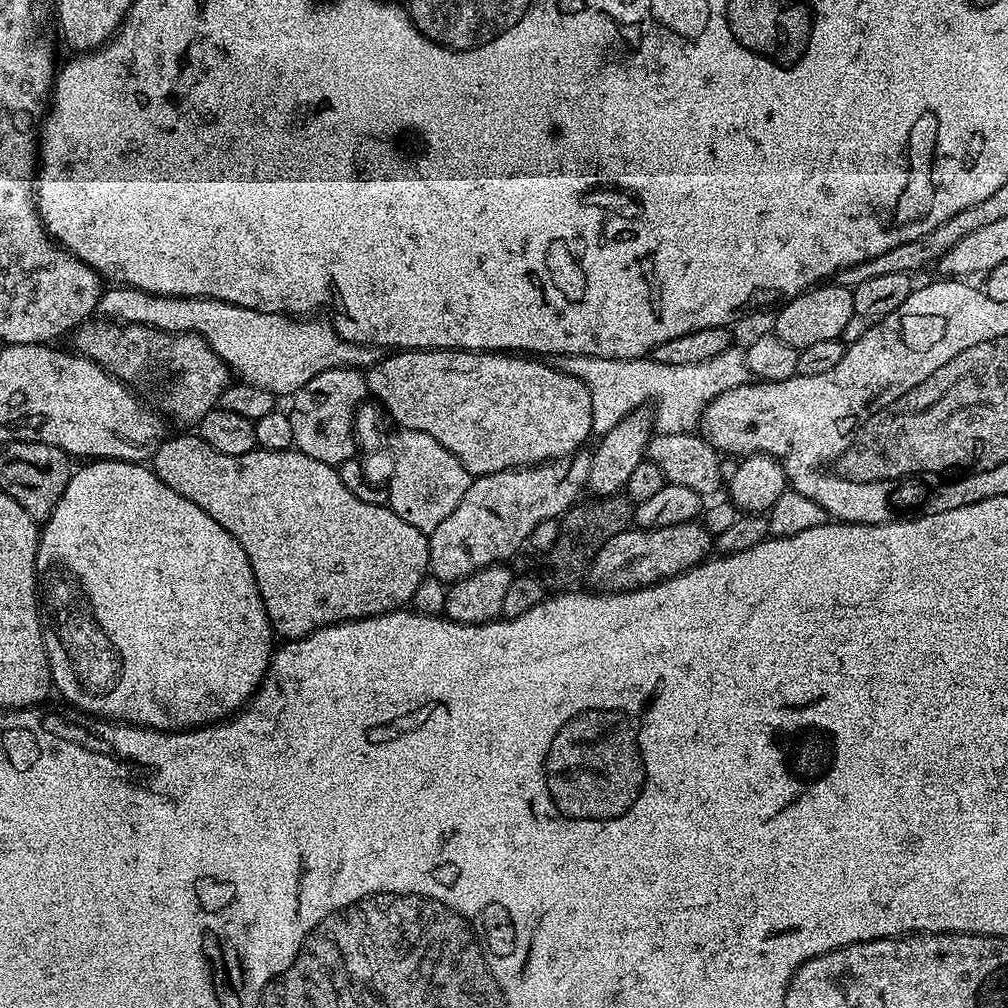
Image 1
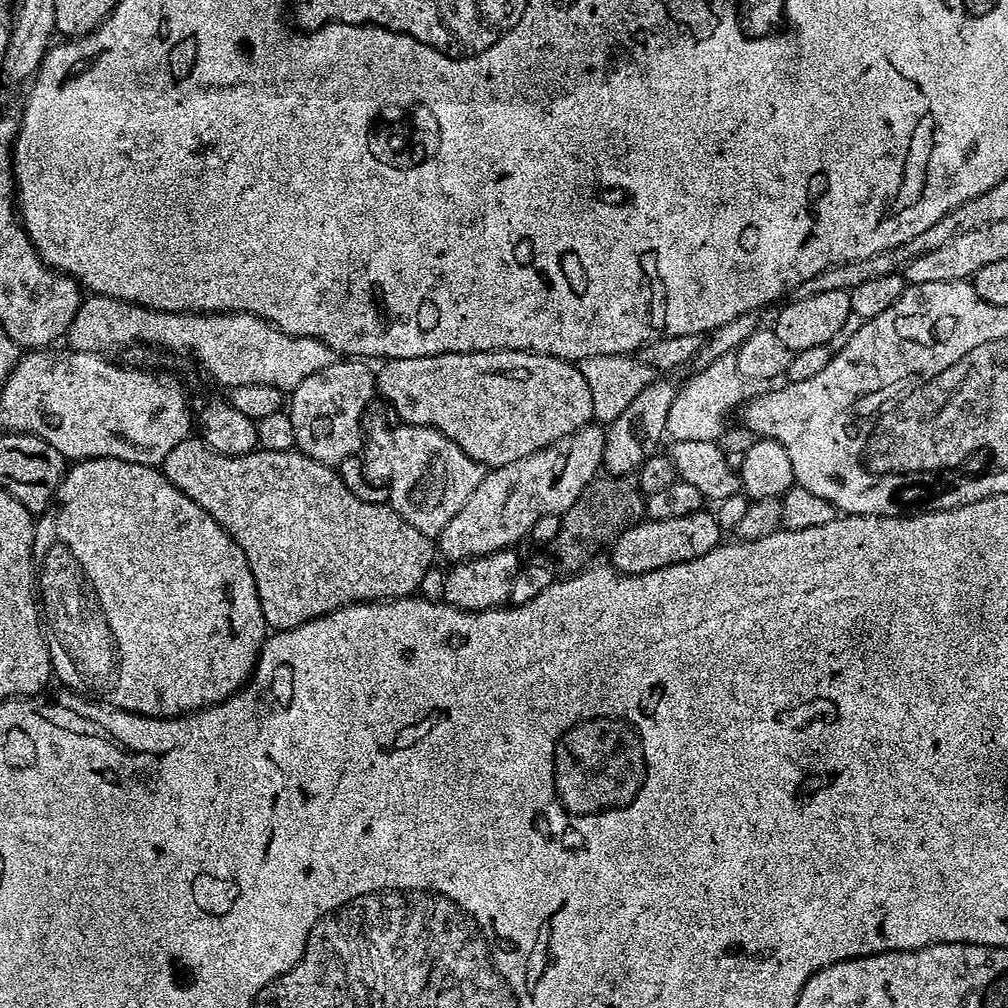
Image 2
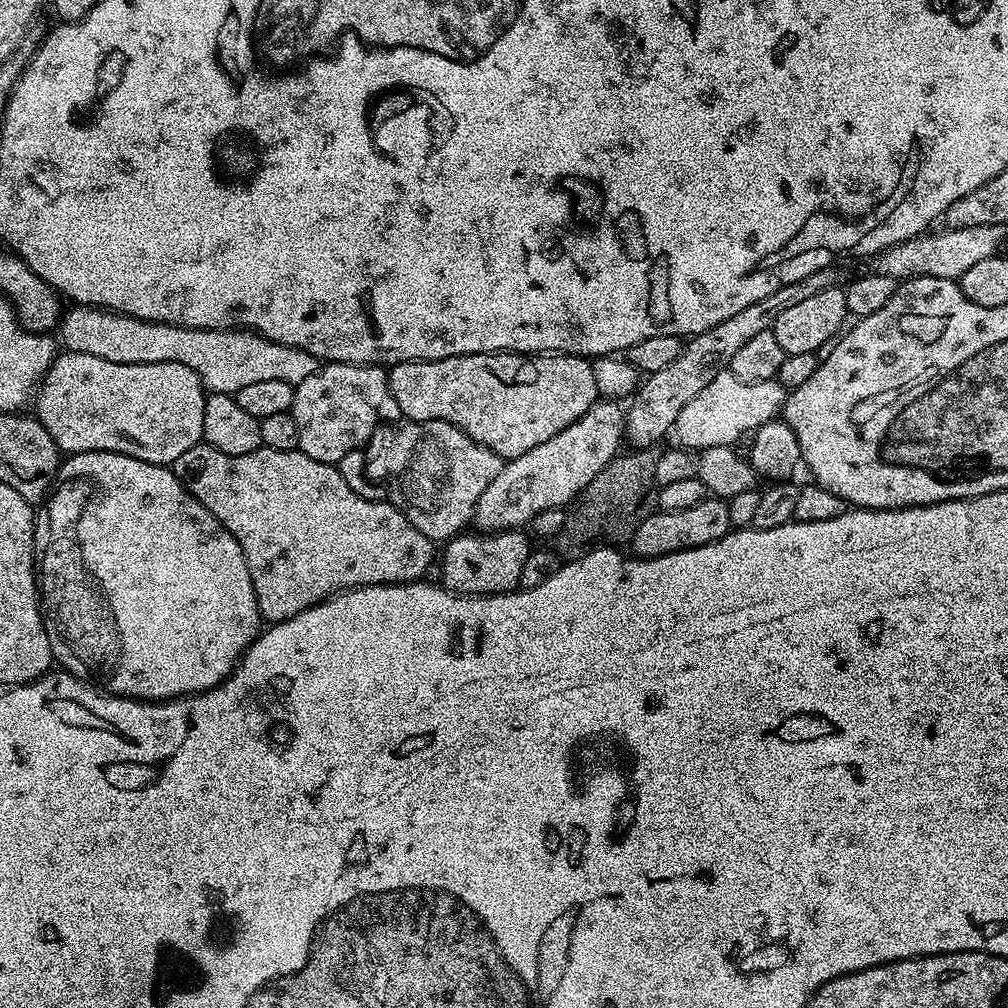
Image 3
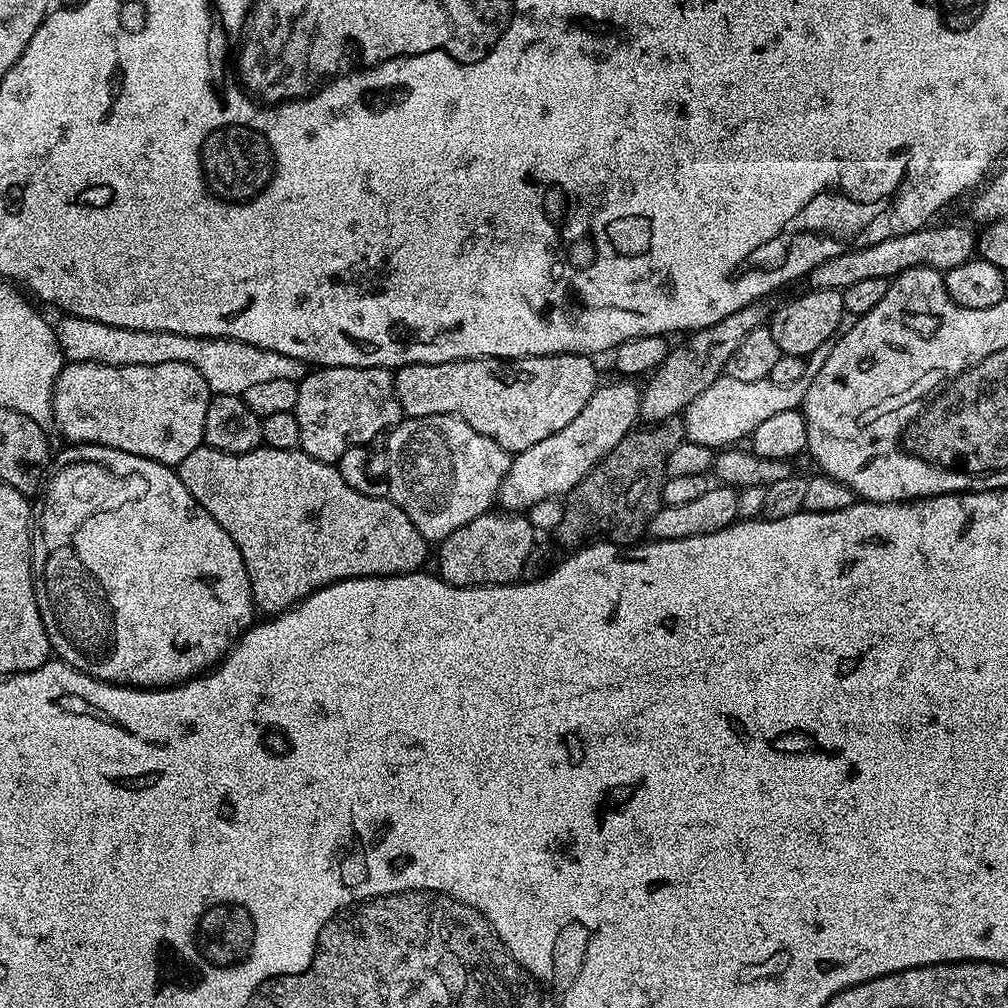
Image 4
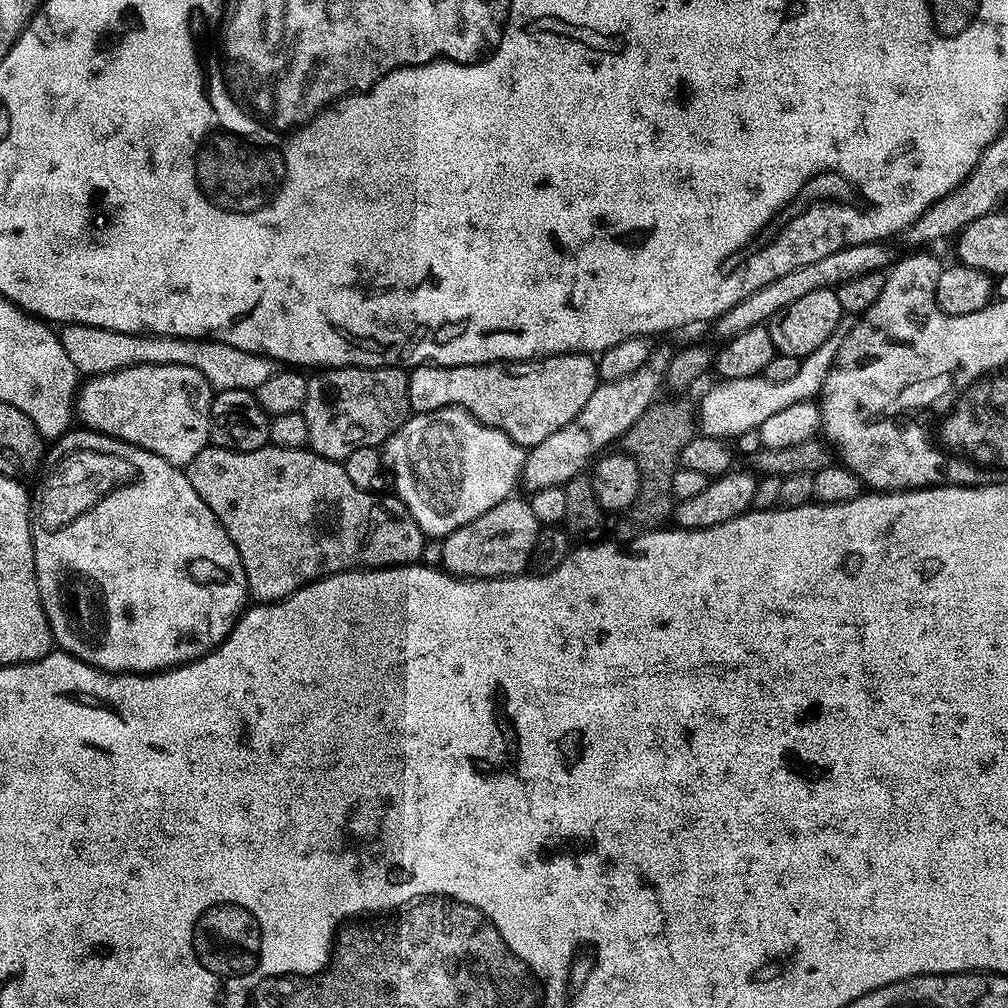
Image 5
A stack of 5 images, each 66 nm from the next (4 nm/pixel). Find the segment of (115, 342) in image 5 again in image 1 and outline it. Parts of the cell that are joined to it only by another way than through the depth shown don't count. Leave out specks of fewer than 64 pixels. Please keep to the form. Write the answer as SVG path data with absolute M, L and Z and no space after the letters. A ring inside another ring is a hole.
M112 286L109 290L101 291L98 312L105 321L121 324L144 324L147 328L156 328L159 332L193 332L198 334L222 358L233 373L236 372L245 384L262 386L262 390L270 390L278 398L295 396L310 378L335 368L358 368L367 370L381 359L381 349L367 344L355 344L336 333L331 323L316 318L293 318L282 312L260 312L242 306L234 306L221 300L207 300L205 296L154 296L151 292L143 292L127 286Z

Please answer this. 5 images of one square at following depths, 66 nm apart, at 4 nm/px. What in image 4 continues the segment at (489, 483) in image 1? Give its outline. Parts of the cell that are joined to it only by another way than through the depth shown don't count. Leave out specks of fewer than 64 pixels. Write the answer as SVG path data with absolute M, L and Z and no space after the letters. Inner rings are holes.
M632 382L620 383L624 384L608 384L605 388L604 385L597 387L590 402L586 402L586 406L582 406L581 412L575 416L574 422L570 422L570 426L562 426L562 430L558 430L558 434L550 434L550 438L542 438L542 442L530 446L530 450L522 450L512 456L512 465L509 466L498 493L499 507L504 507L501 509L512 514L520 514L530 506L534 506L534 502L542 502L542 498L563 497L571 488L578 486L578 482L582 482L582 478L586 478L586 474L591 468L603 456L610 454L610 450L614 450L614 446L618 446L618 442L622 442L624 436L637 427L638 421L641 419L641 389L635 388L632 385L635 383Z

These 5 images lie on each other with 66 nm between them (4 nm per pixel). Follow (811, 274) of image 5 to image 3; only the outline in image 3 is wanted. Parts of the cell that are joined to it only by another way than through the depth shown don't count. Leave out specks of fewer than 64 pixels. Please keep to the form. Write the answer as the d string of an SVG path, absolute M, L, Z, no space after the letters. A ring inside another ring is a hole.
M1005 225L966 226L947 230L928 230L923 234L903 240L879 253L874 260L874 271L886 274L898 282L912 279L913 276L929 276L930 278L946 278L959 281L970 266L982 262L982 258L990 258L1001 251L1000 243L1004 240Z

